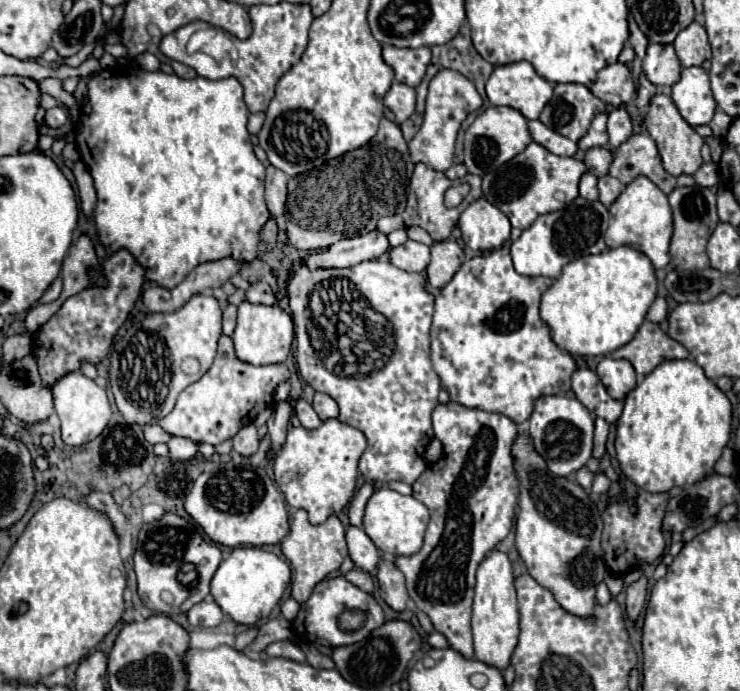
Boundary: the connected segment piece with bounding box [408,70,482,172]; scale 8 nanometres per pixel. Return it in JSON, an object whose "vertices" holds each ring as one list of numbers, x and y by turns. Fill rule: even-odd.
{"vertices":[[444,70,438,72,432,78,432,84,428,86,428,96,426,96,426,110,424,110,424,122,418,130,418,134,412,138,410,146,410,156,418,164,426,164,432,170,446,172,452,166,452,156,454,156,454,144,456,144,456,134,460,130,462,120,478,110,482,106,482,98,476,92,474,84,470,80,464,80,460,72]]}

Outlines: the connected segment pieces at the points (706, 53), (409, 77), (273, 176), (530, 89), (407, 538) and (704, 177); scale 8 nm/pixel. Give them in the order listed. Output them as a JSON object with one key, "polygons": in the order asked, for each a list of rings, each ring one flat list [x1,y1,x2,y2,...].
{"polygons":[[[692,22,688,28,684,28,676,36,674,48,676,48,676,54,682,62,682,66,686,66,686,68,688,66,702,66,704,60,712,58,706,30,698,22]],[[384,46,382,50,384,62,396,72,396,80,416,88,430,64,430,48,396,48,396,46]],[[272,165,266,168,265,201,274,220,284,216,284,206,286,206,286,198,288,198,286,184,288,184,288,176,284,172,280,172]],[[528,62,496,66,486,84,486,94,494,106,510,106,528,120,540,116,542,108,552,98,552,90,554,86,538,76]],[[380,488,370,496,366,504,364,532,372,538,378,550,388,552,392,556,410,556,422,548,428,520,430,520,428,508,422,502,418,502,414,496,404,496,396,490]],[[714,162,702,164,702,166,696,170,694,180,696,180,698,186,706,186,706,188,714,186,714,184,718,182,718,166,716,166]]]}

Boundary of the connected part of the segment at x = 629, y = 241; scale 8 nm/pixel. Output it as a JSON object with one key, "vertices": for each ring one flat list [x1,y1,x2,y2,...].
{"vertices":[[636,178,626,190,618,196,618,200,610,206,610,226,606,232,606,246,630,246,644,252,654,268,666,268,670,262,670,238,672,238,672,210,668,206,668,198,656,184,648,178]]}

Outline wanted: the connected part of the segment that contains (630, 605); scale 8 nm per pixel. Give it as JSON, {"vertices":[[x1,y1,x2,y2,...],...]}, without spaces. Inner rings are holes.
{"vertices":[[642,576,638,582,634,582,632,586,626,588,626,614,628,614,628,620,636,622,642,608,644,608,644,602,646,602,646,578]]}

